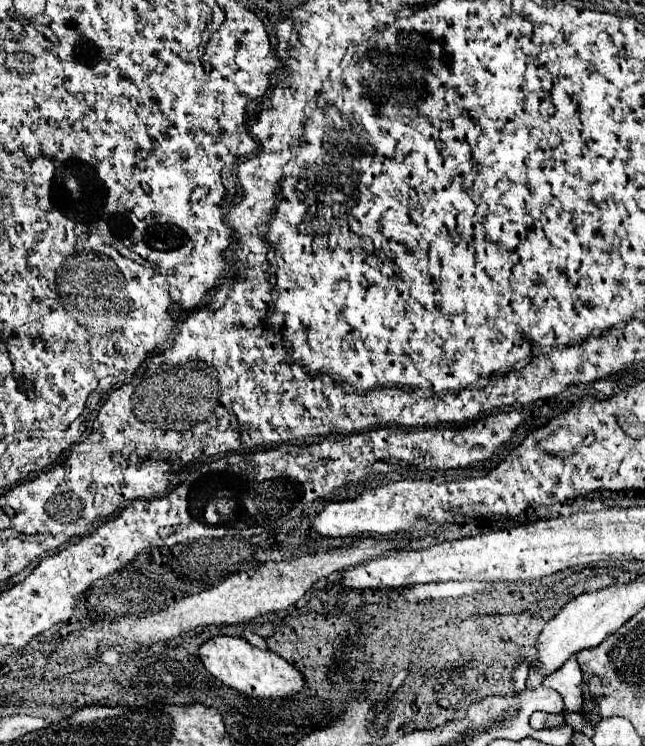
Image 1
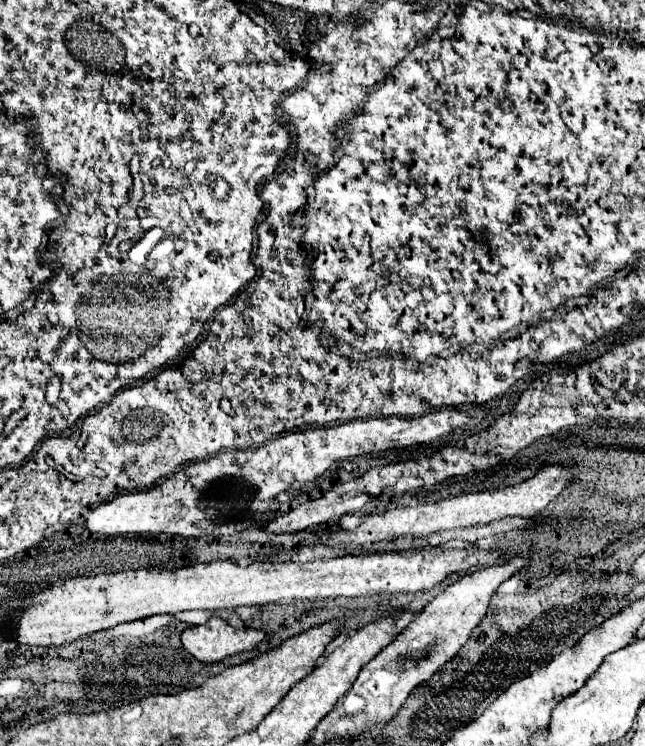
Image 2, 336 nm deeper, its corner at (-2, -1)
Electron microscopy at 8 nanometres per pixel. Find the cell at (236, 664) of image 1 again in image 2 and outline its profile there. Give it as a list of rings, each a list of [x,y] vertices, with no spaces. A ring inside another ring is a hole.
[[[212,616],[206,624],[190,626],[180,634],[182,646],[200,662],[220,662],[226,656],[252,650],[264,640],[262,630],[232,628],[224,618]]]

